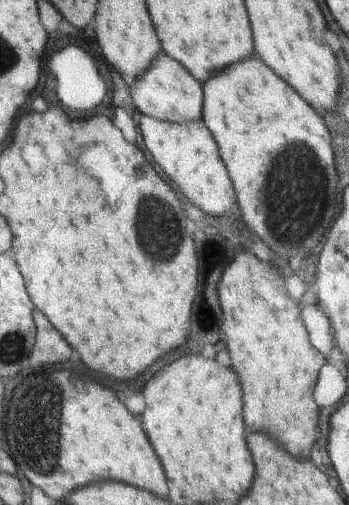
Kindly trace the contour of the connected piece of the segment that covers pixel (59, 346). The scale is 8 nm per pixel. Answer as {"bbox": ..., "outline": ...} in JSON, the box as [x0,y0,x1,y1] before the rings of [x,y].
{"bbox":[30,311,74,371],"outline":[[[38,311],[37,325],[39,332],[37,345],[31,355],[30,369],[32,371],[34,371],[34,367],[40,370],[42,365],[58,365],[58,363],[72,359],[74,349],[70,347],[66,337],[54,327],[54,323],[40,311]]]}

